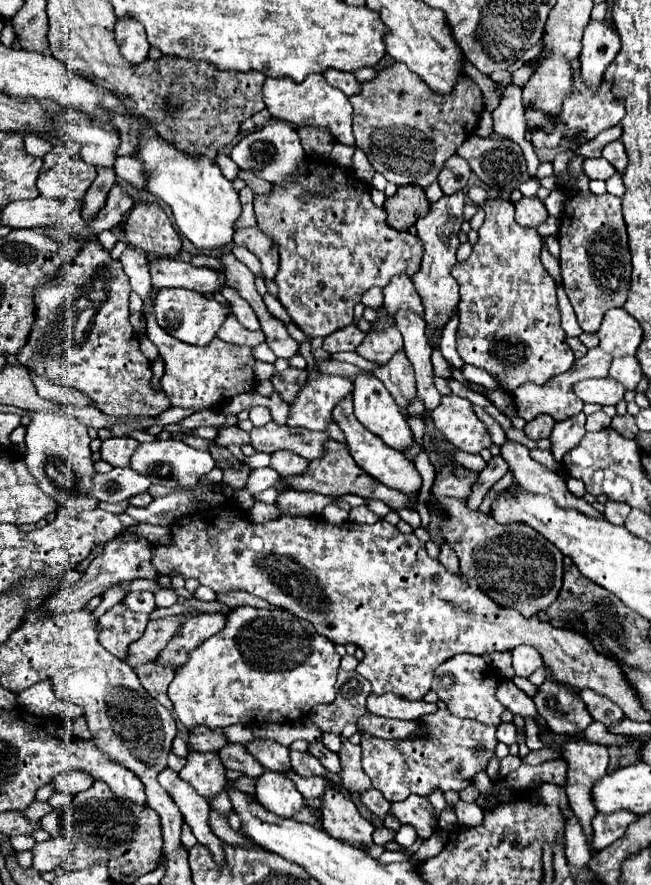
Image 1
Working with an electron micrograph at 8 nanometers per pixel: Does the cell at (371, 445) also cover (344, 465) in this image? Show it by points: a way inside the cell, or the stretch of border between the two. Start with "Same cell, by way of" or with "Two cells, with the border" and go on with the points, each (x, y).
Two cells, with the border (346, 443), (355, 462), (369, 476), (372, 476), (372, 479), (379, 480), (380, 483), (384, 484), (384, 487), (394, 488), (396, 491), (401, 492)

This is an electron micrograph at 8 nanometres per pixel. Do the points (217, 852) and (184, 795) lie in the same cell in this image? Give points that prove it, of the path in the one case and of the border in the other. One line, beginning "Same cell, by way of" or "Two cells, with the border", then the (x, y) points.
Same cell, by way of (207, 837)

